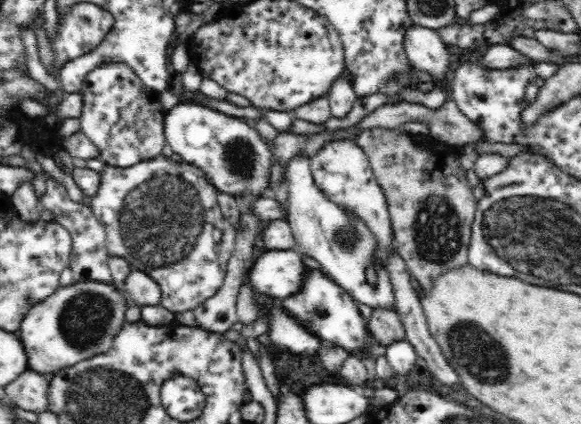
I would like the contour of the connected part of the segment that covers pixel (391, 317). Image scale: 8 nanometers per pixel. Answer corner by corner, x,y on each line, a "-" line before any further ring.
381,308
373,309
367,327
374,340
385,347
405,339
404,325
395,311
383,311

